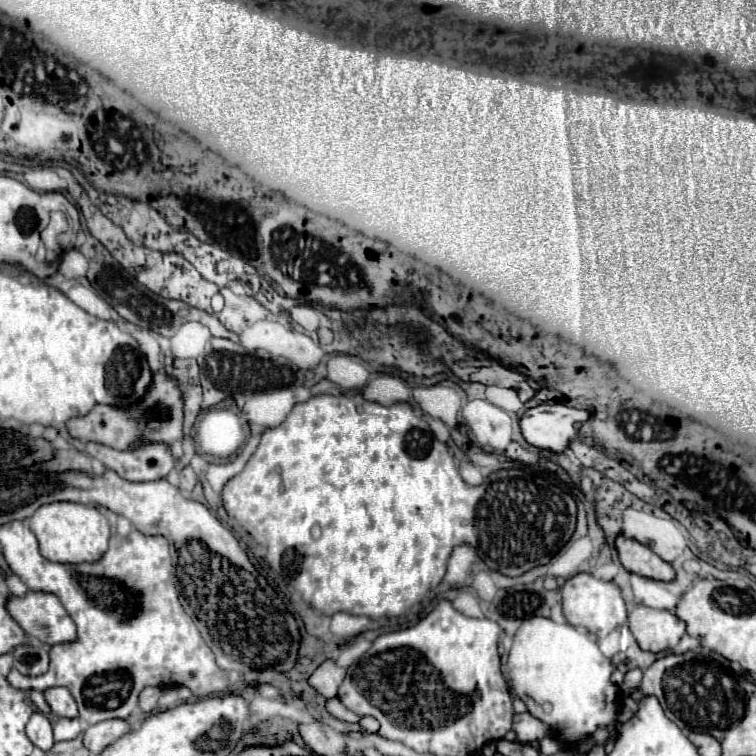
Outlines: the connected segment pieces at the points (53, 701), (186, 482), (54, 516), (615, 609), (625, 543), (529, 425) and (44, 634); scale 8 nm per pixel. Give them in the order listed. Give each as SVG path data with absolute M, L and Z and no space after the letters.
M51 687L43 691L47 705L57 717L77 717L77 705L67 687Z
M191 467L183 469L183 471L181 471L181 485L179 485L179 489L185 491L185 493L191 493L193 487L195 487L195 483L197 483L197 477L195 477L195 473L191 471Z
M49 503L35 511L29 527L39 541L39 551L53 563L95 563L107 551L109 523L93 505L79 503Z
M579 573L571 579L565 581L563 589L563 615L573 627L583 627L595 637L605 637L609 635L615 627L625 625L627 621L627 611L625 611L625 601L621 597L621 591L615 583L601 581L589 573Z
M619 535L615 545L619 551L621 565L627 571L637 573L641 577L655 579L655 581L673 581L675 579L675 569L669 563L665 563L659 555L655 555L649 547L641 545L639 541L631 541L631 539Z
M547 403L525 411L521 419L521 433L539 449L565 453L577 437L581 423L587 419L589 411L585 409L573 409L563 403Z
M27 591L25 595L11 595L7 611L27 635L41 643L57 645L75 639L75 623L53 593Z

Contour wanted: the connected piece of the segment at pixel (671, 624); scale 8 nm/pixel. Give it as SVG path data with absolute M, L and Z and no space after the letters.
M637 605L629 613L629 629L643 651L673 649L685 635L685 625L669 611Z

